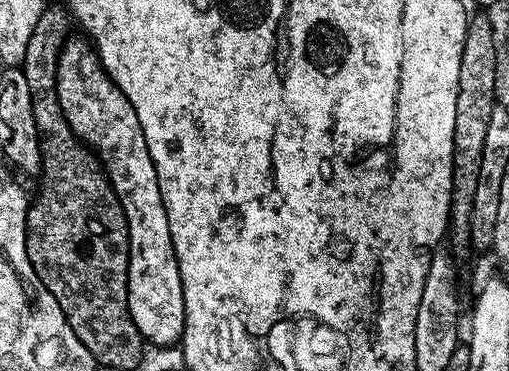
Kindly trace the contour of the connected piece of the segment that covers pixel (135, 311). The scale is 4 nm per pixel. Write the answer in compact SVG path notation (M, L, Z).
M71 37L62 48L58 57L58 99L60 108L77 138L91 147L102 163L106 177L114 186L116 196L126 213L126 223L130 229L130 277L128 279L128 297L130 315L138 331L150 344L174 344L179 341L186 326L184 316L184 296L178 281L178 261L173 254L173 244L168 228L168 212L162 206L160 184L154 176L154 165L146 153L144 132L139 128L136 112L130 109L123 99L120 88L106 77L106 69L99 63L98 51L85 37Z

